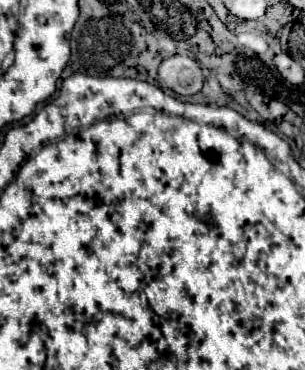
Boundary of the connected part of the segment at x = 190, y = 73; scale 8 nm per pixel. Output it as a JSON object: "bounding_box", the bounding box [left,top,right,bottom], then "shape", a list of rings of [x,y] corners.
{"bounding_box":[158,55,204,95],"shape":[[[174,55],[162,61],[158,69],[160,85],[172,89],[178,95],[194,95],[202,89],[204,77],[200,65],[188,55]]]}

